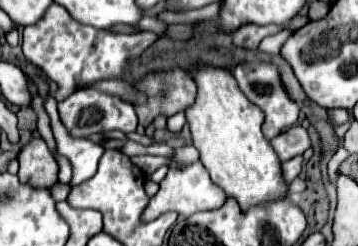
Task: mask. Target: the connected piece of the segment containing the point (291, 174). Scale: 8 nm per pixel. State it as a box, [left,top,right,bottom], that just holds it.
[282,157,304,183]

